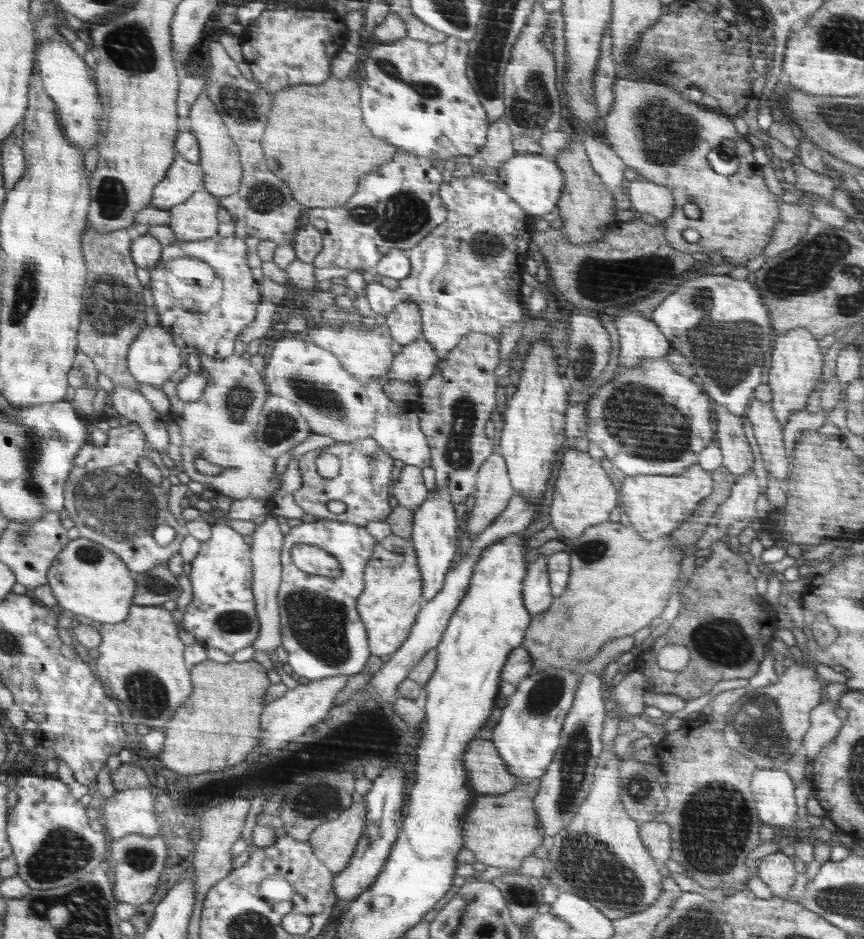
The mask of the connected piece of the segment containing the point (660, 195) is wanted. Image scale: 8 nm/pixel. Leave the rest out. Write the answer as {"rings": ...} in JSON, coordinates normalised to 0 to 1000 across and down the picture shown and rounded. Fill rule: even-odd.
{"rings":[[[740,188],[730,193],[726,209],[730,212],[731,225],[755,228],[766,235],[778,228],[781,220],[777,204],[765,196]]]}

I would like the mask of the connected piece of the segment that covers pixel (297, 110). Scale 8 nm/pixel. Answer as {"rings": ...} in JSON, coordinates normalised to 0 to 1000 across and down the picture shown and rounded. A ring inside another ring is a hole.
{"rings":[[[382,83],[380,89],[338,92],[333,96],[329,94],[324,100],[319,98],[317,102],[319,111],[315,111],[310,145],[306,145],[306,166],[310,166],[310,179],[315,179],[315,183],[319,183],[333,200],[338,200],[338,209],[358,223],[400,217],[412,204],[419,185],[435,181],[461,164],[458,155],[447,155],[444,149],[431,147],[426,136],[419,132],[417,96],[410,85]],[[331,100],[336,109],[336,124],[331,124]],[[426,155],[431,155],[431,175],[424,175],[428,168]]]}

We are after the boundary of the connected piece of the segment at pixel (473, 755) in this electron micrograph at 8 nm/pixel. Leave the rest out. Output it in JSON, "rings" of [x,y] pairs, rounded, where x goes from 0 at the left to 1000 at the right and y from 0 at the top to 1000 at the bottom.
{"rings":[[[552,786],[542,791],[536,813],[545,841],[552,847],[582,847],[601,836],[601,830],[590,822],[566,787]]]}

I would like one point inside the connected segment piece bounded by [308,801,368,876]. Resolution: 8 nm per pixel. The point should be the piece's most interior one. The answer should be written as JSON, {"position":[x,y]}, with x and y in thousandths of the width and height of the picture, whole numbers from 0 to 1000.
{"position":[387,898]}

